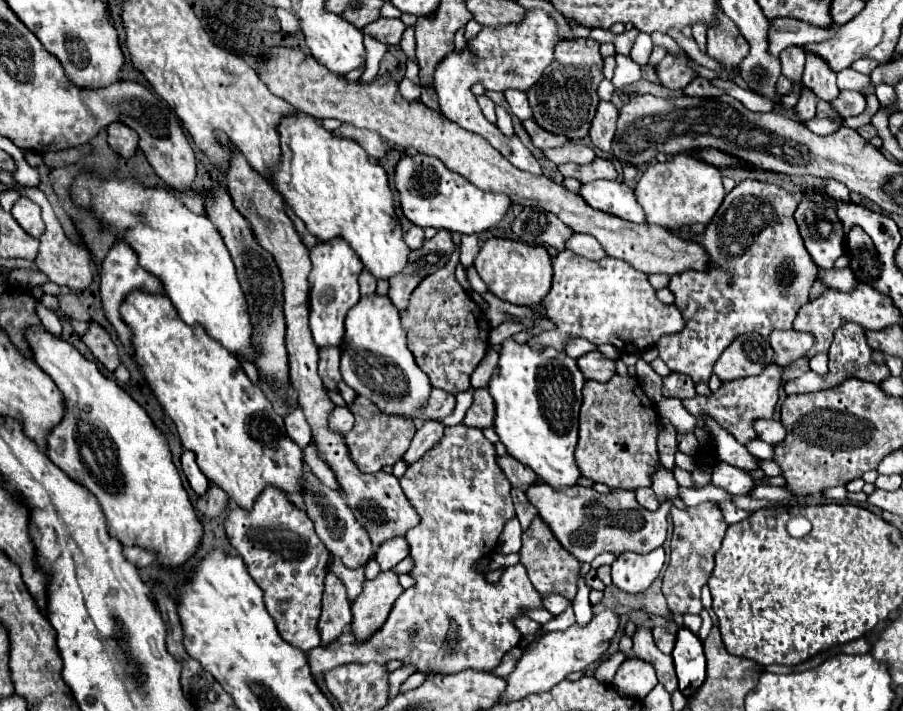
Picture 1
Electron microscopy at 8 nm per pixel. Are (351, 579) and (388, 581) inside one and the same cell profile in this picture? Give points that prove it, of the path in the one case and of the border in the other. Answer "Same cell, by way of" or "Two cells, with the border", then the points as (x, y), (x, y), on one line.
Two cells, with the border (351, 603), (361, 594), (364, 582), (367, 579)

